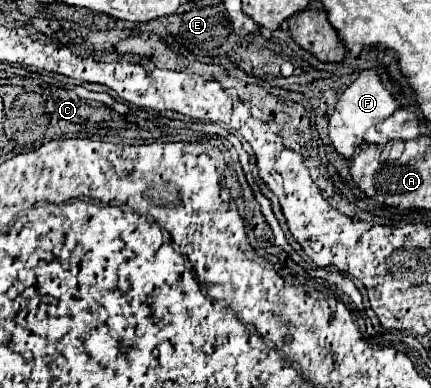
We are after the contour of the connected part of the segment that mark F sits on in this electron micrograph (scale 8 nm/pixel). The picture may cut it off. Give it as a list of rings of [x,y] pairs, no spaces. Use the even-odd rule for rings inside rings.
[[[363,70],[359,72],[359,78],[341,94],[339,102],[335,104],[335,110],[329,118],[329,138],[331,138],[331,146],[333,150],[341,156],[341,158],[349,158],[349,154],[353,154],[355,144],[363,142],[363,134],[369,126],[383,122],[385,118],[389,118],[395,110],[399,108],[399,102],[383,88],[379,76],[375,70]]]

